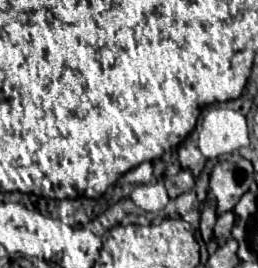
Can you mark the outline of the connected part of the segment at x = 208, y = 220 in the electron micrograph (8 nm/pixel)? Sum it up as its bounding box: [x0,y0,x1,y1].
[200,206,216,242]

